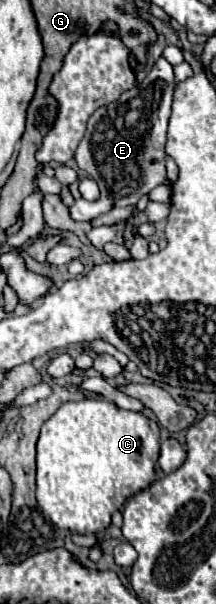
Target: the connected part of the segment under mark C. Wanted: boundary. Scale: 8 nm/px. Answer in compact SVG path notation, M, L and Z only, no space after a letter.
M83 399L83 401L63 403L55 411L55 415L49 421L43 423L41 437L39 437L39 443L37 443L37 491L35 491L37 503L39 503L41 511L61 529L69 529L69 531L81 533L81 535L103 531L111 525L113 511L119 511L129 497L133 497L135 493L147 489L155 481L155 463L157 463L157 459L159 459L159 425L155 421L149 421L143 413L117 409L115 403L109 403L109 401L103 401L103 399Z

